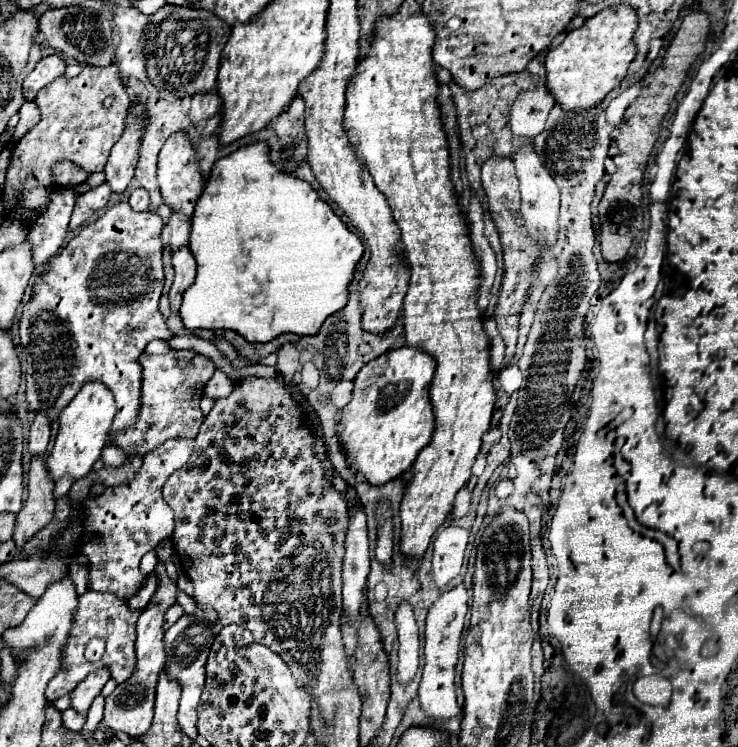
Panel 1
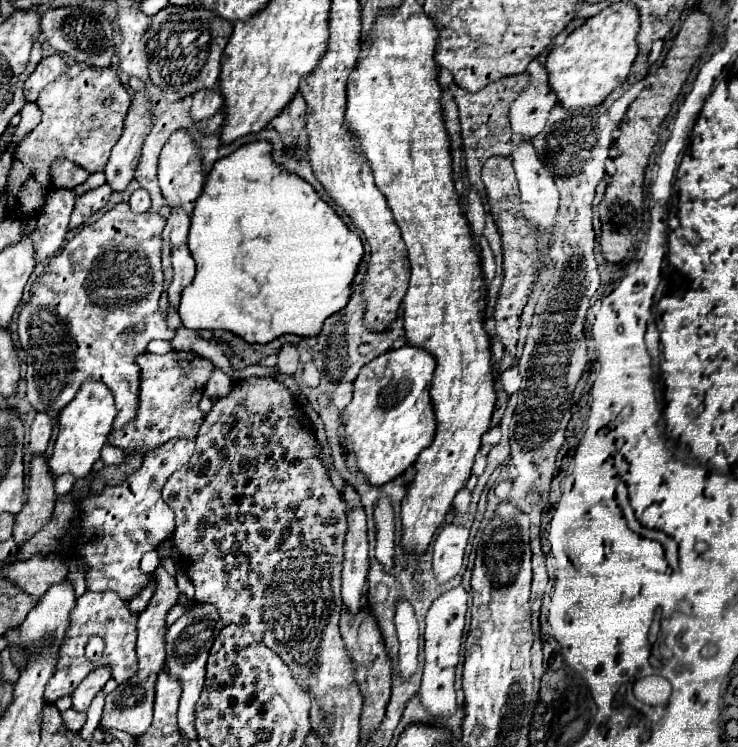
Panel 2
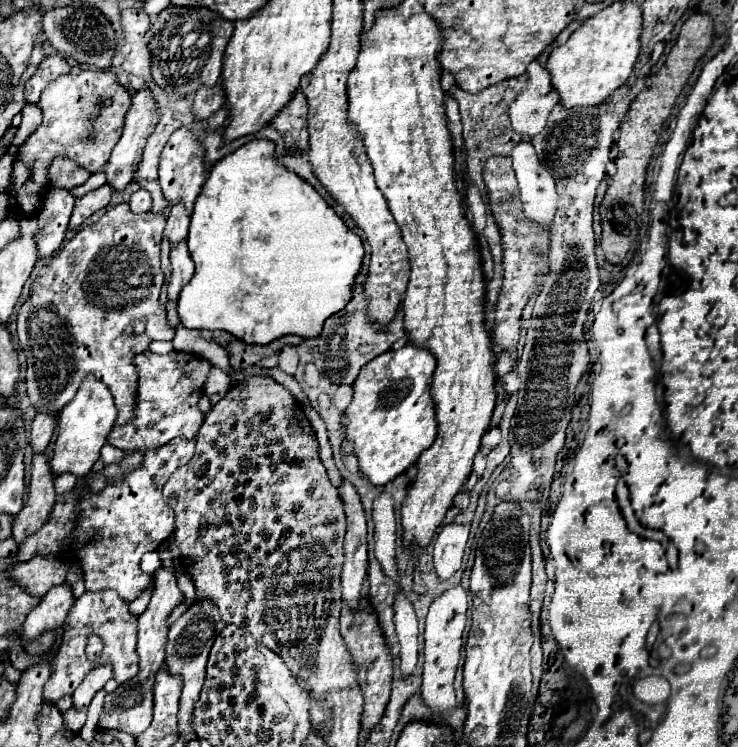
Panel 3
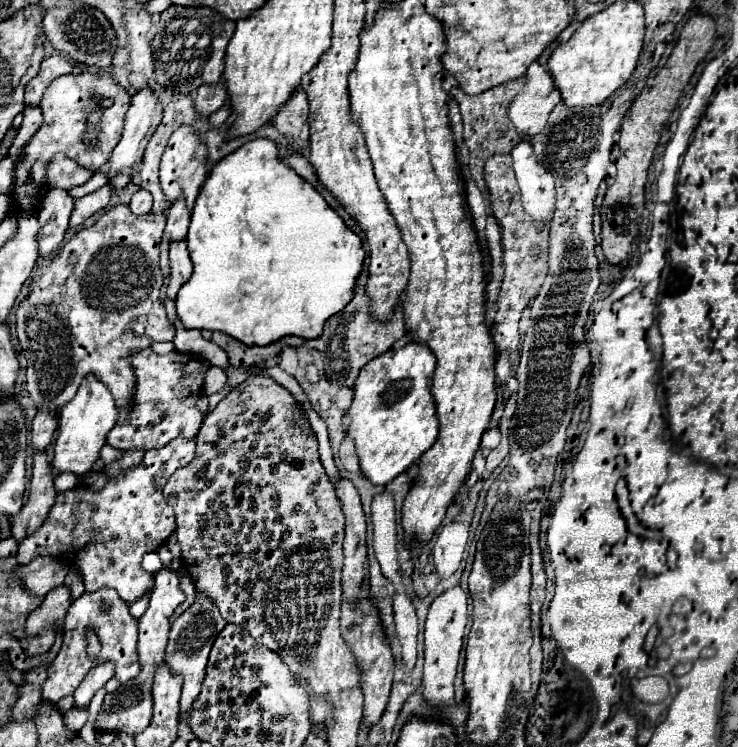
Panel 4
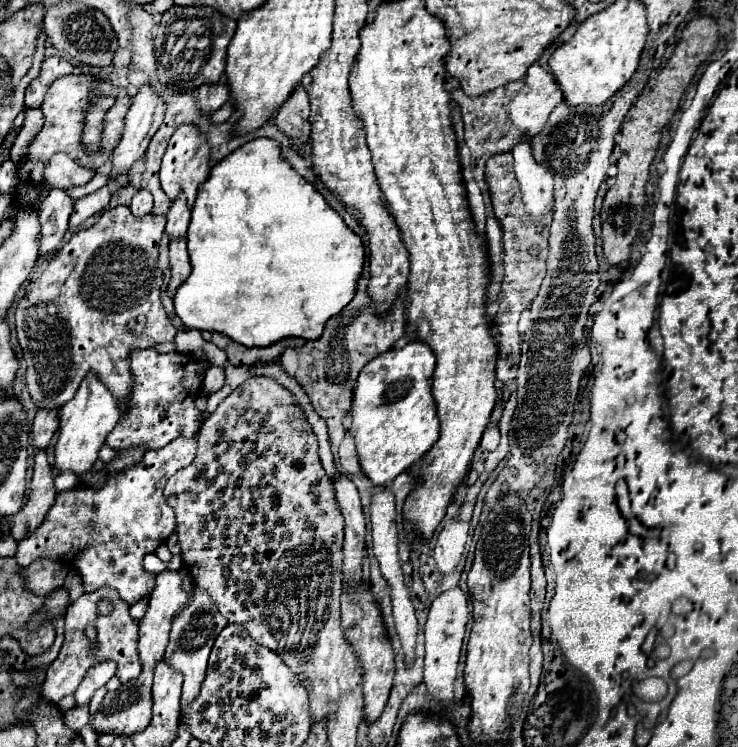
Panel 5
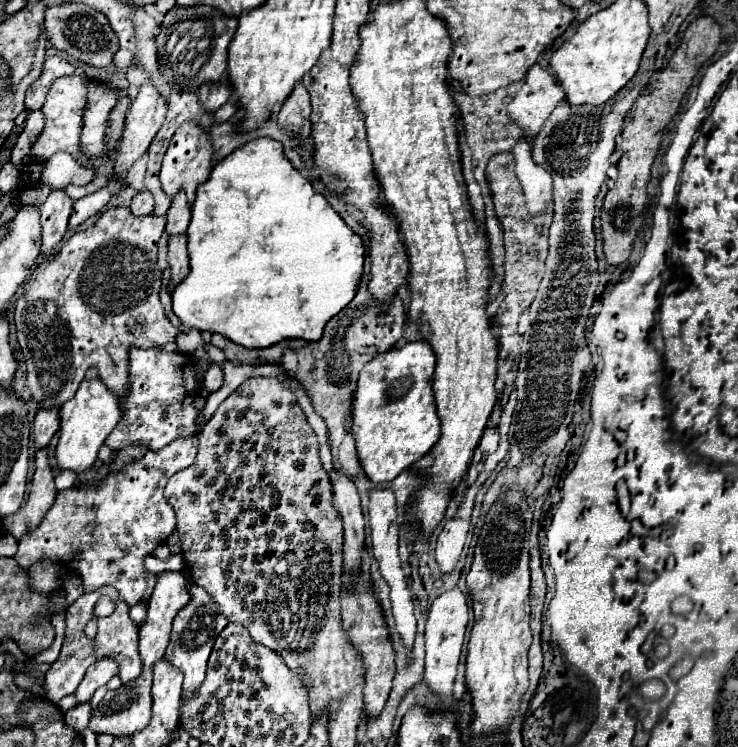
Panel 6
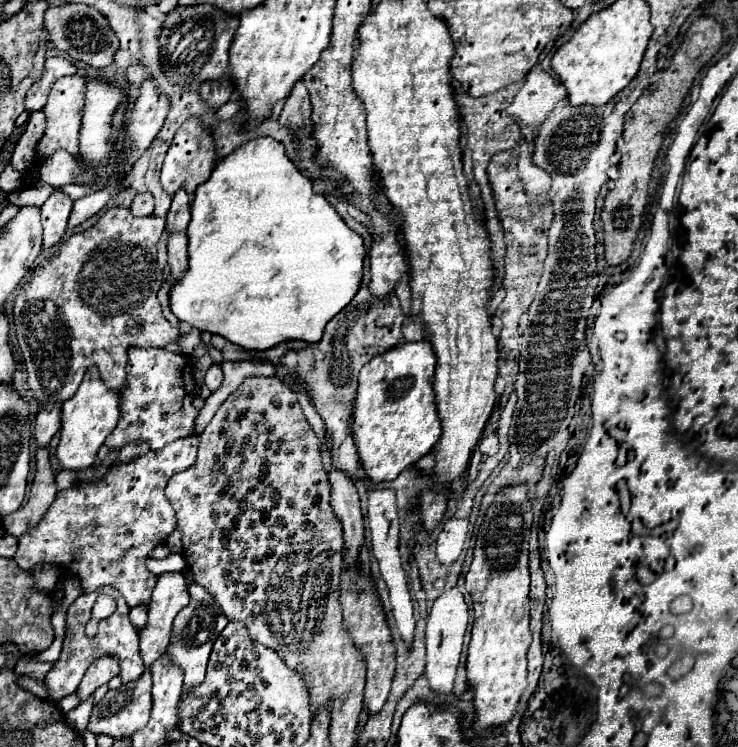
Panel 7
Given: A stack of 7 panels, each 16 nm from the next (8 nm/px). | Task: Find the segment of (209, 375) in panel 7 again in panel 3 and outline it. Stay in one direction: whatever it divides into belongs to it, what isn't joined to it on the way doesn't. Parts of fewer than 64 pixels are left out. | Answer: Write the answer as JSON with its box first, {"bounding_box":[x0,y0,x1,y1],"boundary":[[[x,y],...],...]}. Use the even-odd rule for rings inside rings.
{"bounding_box":[204,368,232,396],"boundary":[[[212,368],[206,384],[204,384],[204,394],[206,396],[214,396],[214,394],[228,394],[232,388],[228,374],[224,374],[220,368]]]}

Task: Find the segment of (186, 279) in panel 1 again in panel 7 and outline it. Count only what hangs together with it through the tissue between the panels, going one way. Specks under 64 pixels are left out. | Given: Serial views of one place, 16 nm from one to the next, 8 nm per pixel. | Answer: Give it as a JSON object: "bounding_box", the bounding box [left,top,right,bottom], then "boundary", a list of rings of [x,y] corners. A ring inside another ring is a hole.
{"bounding_box":[168,234,188,284],"boundary":[[[170,234],[168,238],[168,264],[172,270],[172,284],[184,276],[188,266],[188,252],[186,252],[188,238],[186,234]]]}

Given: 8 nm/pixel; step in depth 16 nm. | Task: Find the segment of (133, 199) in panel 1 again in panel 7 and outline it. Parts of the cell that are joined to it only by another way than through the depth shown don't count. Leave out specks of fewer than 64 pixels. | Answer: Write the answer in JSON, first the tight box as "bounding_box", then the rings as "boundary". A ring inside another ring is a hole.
{"bounding_box":[130,192,154,216],"boundary":[[[142,192],[142,194],[136,194],[134,200],[132,200],[132,206],[130,206],[130,212],[134,216],[150,216],[154,212],[154,198],[150,192]]]}

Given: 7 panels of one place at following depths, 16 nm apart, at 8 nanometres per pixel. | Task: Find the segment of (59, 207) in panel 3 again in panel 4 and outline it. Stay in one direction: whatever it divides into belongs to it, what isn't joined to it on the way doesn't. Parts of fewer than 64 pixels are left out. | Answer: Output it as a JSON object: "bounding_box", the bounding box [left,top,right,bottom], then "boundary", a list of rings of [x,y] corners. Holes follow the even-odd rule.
{"bounding_box":[36,190,74,258],"boundary":[[[48,190],[44,196],[44,204],[38,208],[38,222],[40,232],[36,236],[38,240],[38,256],[48,258],[52,252],[58,250],[58,246],[64,240],[64,234],[68,230],[68,220],[74,208],[74,198],[68,194],[68,190]]]}

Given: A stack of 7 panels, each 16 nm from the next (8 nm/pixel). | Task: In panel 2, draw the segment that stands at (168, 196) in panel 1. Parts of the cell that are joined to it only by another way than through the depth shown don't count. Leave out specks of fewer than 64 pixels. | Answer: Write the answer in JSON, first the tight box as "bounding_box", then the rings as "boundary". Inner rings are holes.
{"bounding_box":[158,130,206,216],"boundary":[[[186,130],[174,132],[168,142],[164,144],[158,160],[158,184],[162,190],[162,196],[170,208],[182,208],[192,216],[196,198],[202,194],[206,176],[202,174],[200,158],[198,158],[198,146],[192,142],[192,136]]]}

